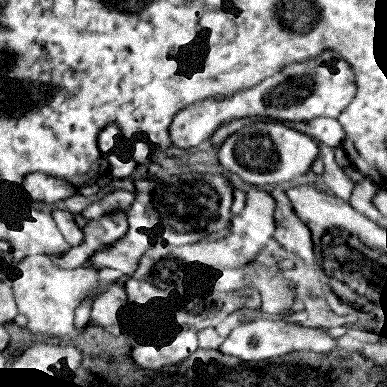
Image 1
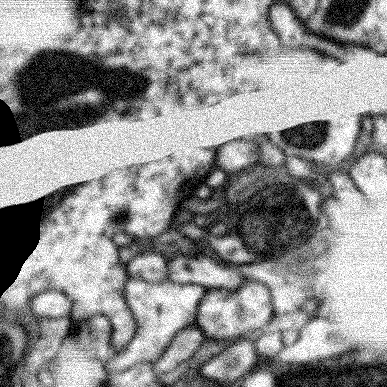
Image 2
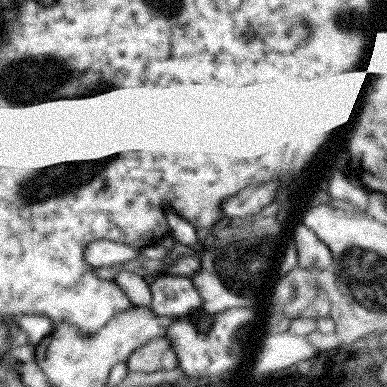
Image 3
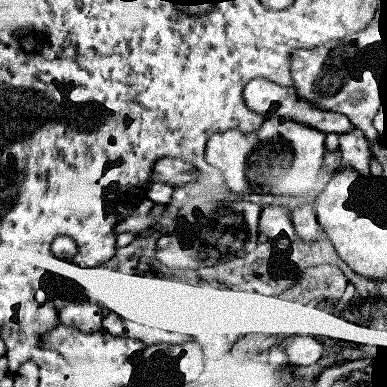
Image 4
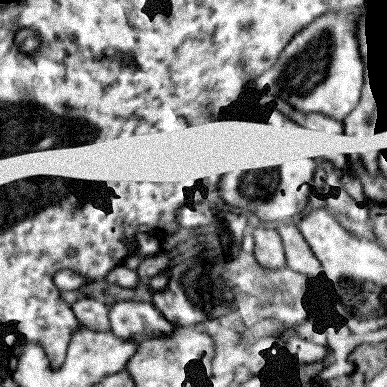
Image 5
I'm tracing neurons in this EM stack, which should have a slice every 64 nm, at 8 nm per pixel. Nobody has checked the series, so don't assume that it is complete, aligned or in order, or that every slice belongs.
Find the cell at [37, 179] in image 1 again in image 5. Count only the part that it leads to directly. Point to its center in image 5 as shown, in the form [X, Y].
[66, 281]

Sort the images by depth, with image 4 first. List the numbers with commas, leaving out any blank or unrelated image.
4, 2, 5, 3, 1

